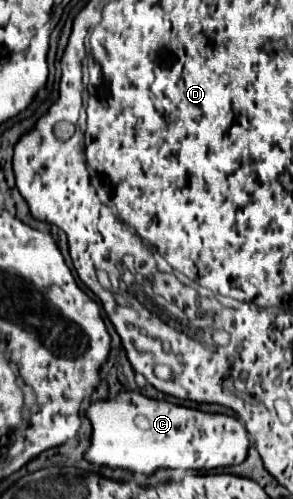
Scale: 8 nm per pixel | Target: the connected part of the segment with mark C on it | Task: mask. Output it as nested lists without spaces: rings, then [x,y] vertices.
[[[121,392],[91,402],[85,410],[91,422],[89,450],[83,460],[109,470],[153,476],[159,470],[213,470],[241,464],[249,438],[245,426],[227,414],[203,414],[187,406],[147,398],[141,392]]]

